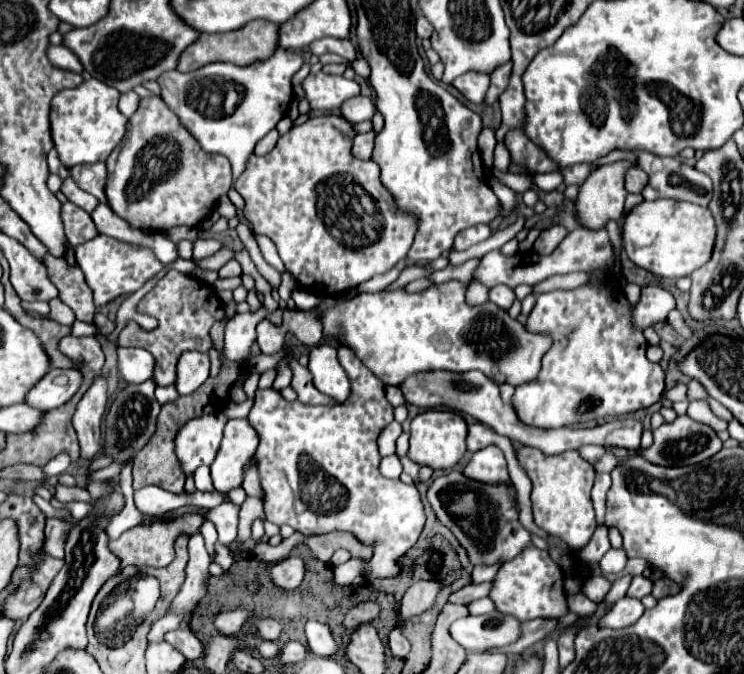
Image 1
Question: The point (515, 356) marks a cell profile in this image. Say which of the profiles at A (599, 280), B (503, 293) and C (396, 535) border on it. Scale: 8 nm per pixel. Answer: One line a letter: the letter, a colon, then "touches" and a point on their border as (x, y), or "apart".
A: touches (541, 357)
B: touches (497, 305)
C: touches (362, 363)

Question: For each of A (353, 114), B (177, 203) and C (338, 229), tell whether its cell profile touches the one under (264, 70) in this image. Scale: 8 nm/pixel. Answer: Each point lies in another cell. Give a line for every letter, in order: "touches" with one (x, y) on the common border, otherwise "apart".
A: apart
B: touches (195, 137)
C: touches (244, 166)

